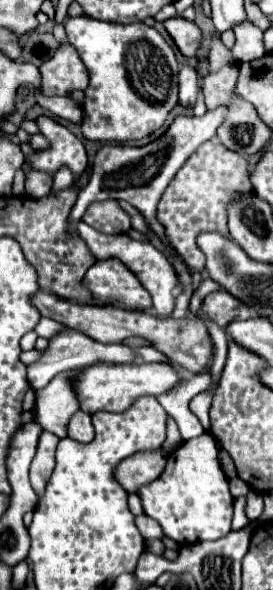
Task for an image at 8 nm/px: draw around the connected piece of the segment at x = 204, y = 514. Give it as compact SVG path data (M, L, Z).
M210 434L192 438L172 452L164 472L154 482L140 488L138 496L142 498L144 512L178 544L216 540L230 532L234 498L228 490L228 478L218 464L216 440Z

